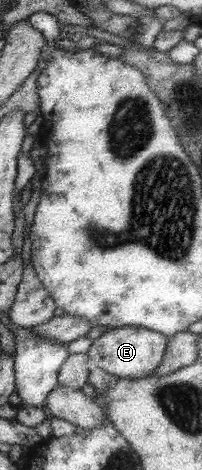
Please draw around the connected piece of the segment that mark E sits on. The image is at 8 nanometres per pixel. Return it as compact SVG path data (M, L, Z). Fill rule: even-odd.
M120 327L110 329L93 341L88 350L89 357L108 374L118 378L144 378L150 375L161 363L165 355L168 337L162 333L142 327Z

